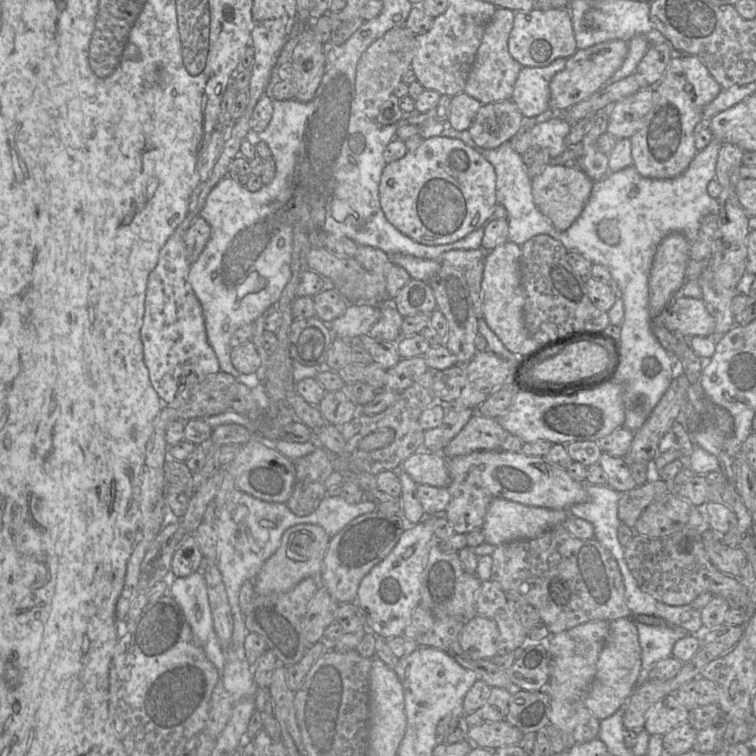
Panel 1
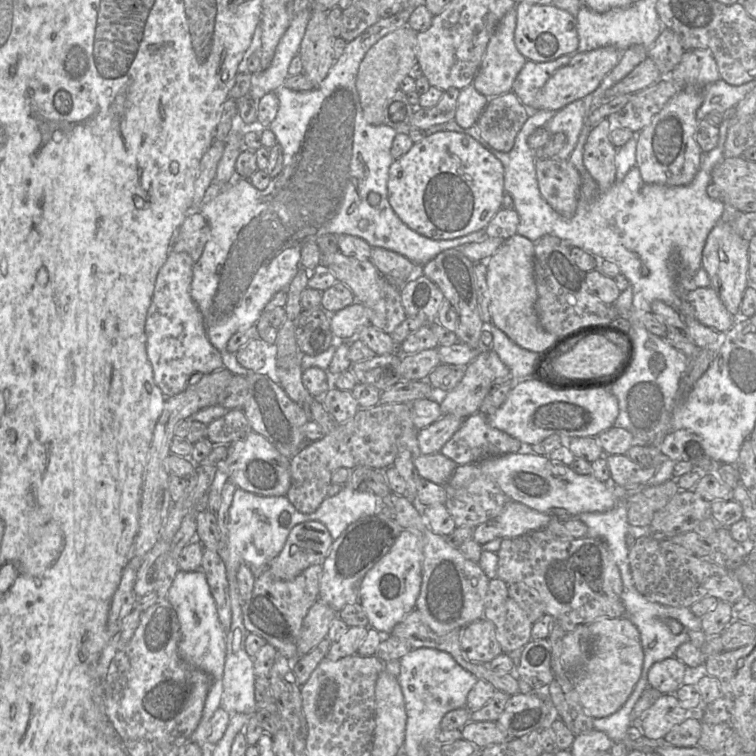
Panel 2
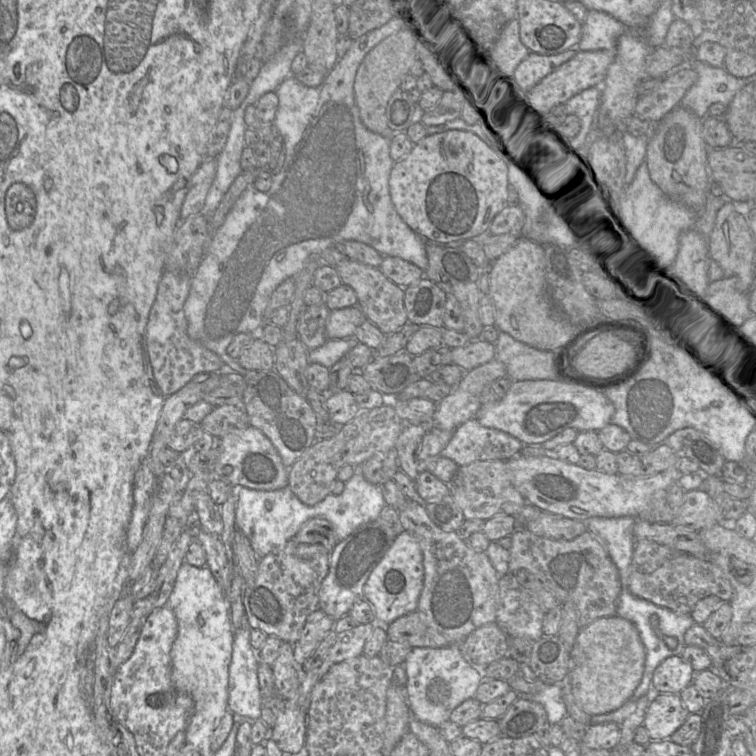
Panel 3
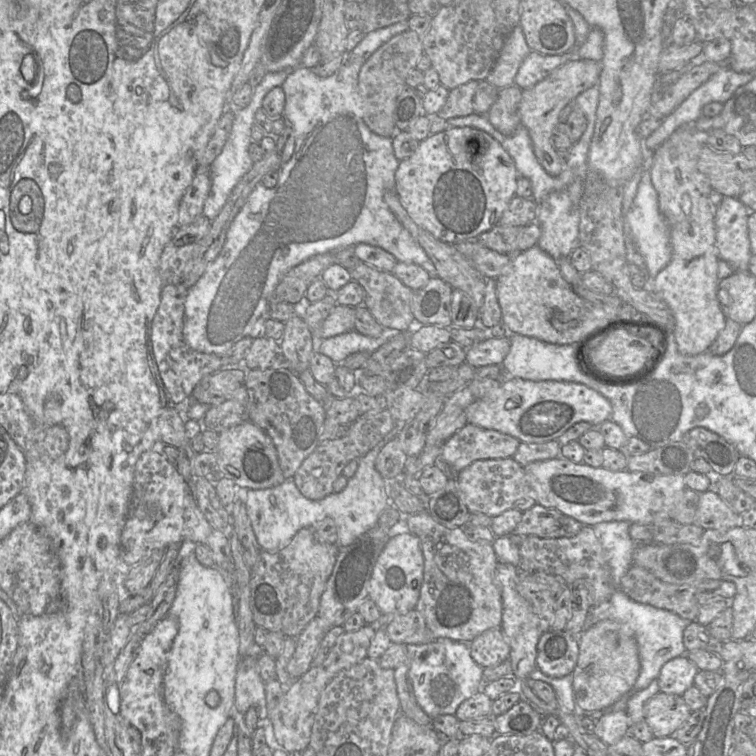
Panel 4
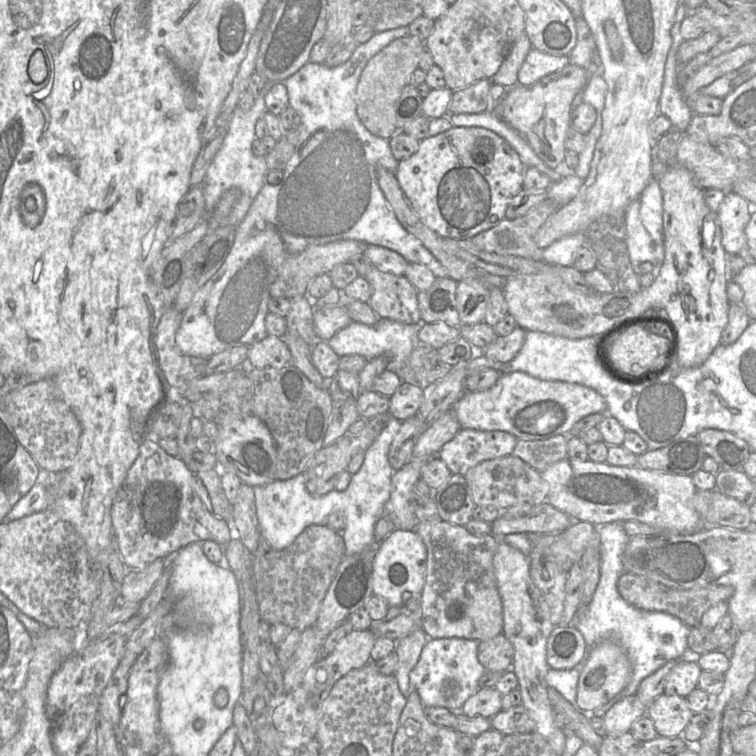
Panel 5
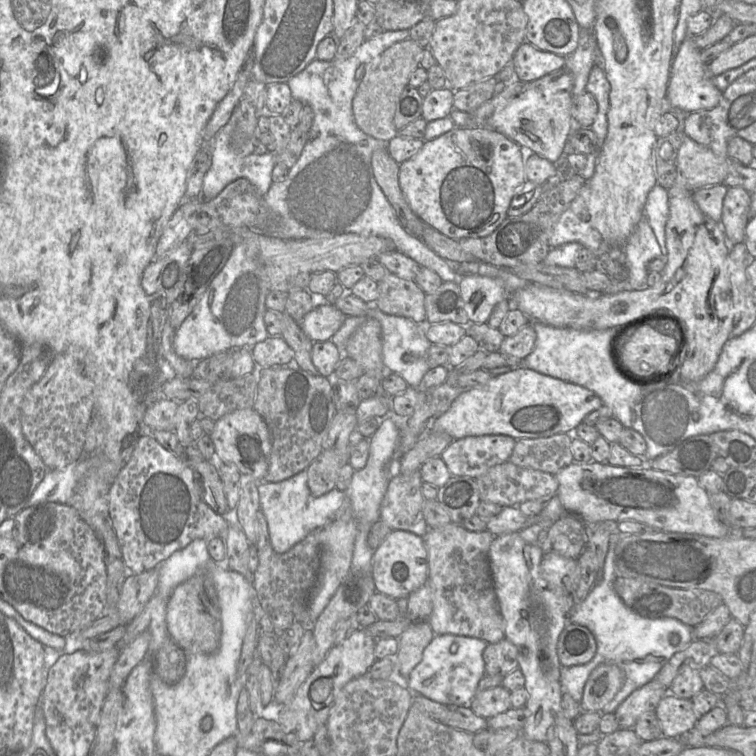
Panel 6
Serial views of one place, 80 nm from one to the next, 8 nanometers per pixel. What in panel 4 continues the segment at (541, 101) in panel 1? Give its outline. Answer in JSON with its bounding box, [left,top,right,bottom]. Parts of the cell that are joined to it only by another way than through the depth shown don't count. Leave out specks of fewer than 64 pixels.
[514,50,575,89]

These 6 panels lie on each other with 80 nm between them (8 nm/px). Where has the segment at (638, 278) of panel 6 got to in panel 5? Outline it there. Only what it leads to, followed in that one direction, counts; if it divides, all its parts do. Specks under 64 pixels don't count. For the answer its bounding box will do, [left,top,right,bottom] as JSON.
[624,198,658,266]

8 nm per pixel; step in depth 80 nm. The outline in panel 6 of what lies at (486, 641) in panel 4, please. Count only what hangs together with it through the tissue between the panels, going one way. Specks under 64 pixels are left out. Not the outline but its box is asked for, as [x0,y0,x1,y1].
[484,638,518,676]

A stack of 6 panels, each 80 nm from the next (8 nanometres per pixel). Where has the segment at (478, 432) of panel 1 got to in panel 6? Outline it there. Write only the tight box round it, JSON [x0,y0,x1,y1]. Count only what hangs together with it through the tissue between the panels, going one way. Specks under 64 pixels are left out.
[440,434,516,479]

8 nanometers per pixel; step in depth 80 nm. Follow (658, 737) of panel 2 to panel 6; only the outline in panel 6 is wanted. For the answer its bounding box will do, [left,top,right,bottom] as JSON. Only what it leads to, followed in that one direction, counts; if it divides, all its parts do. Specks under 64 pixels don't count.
[655,692,699,738]

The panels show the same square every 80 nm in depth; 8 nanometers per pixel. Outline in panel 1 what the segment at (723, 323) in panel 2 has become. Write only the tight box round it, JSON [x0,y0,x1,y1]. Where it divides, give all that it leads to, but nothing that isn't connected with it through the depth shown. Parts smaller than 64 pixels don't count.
[653,297,715,338]

